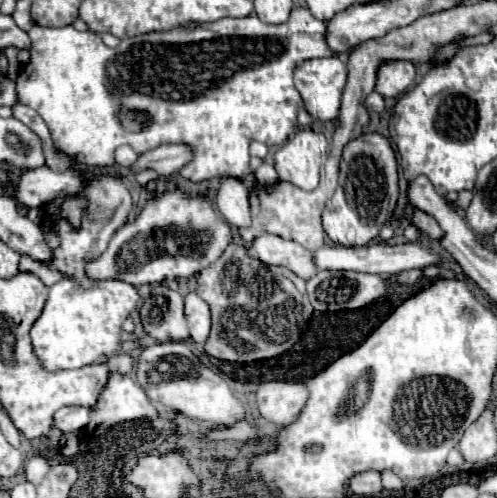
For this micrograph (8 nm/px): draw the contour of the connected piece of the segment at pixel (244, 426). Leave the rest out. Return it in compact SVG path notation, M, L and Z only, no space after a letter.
M250 420L244 422L236 422L230 428L218 428L218 430L210 430L208 434L202 436L204 440L256 440L256 430L252 428Z

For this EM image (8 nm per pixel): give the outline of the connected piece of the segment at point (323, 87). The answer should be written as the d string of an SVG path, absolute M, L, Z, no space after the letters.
M338 56L304 60L294 70L294 84L312 118L334 120L346 84L346 64Z

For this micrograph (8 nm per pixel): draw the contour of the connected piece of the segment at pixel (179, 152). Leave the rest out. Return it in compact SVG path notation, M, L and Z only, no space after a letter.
M166 144L166 146L154 148L150 152L144 152L130 170L134 174L138 174L142 170L154 168L160 176L166 176L166 174L178 172L190 158L192 158L192 154L190 154L190 148L188 146Z

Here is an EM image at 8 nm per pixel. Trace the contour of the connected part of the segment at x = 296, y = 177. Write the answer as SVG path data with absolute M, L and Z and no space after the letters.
M300 128L274 156L280 180L292 182L302 190L318 186L320 170L328 156L328 140L310 128Z

